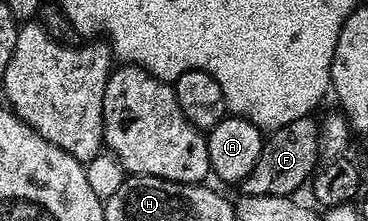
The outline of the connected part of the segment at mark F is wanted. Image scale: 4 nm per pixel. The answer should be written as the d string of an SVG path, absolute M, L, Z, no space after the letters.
M312 115L294 119L294 123L286 123L286 127L271 130L262 147L262 155L258 155L258 163L254 163L254 171L250 171L250 175L246 175L242 182L243 192L250 195L291 197L294 191L309 184L321 157L320 121Z

